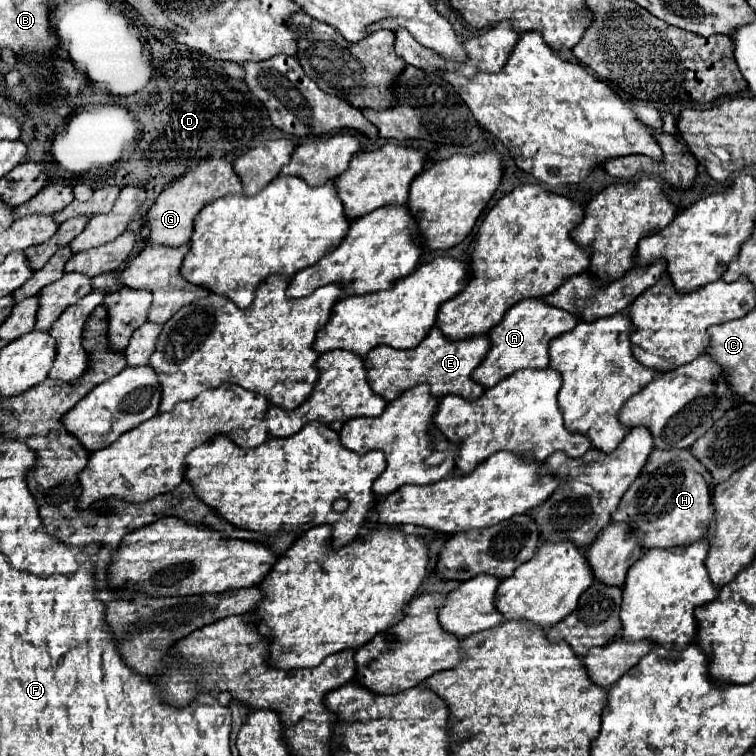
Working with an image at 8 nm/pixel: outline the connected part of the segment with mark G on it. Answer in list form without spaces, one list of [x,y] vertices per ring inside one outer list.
[[[204,159],[198,163],[198,167],[180,179],[176,179],[170,187],[166,187],[154,205],[144,215],[144,225],[150,229],[148,243],[150,245],[166,245],[166,247],[180,247],[186,245],[192,235],[192,223],[194,217],[200,213],[200,209],[220,197],[226,195],[240,195],[242,193],[242,181],[232,169],[232,163],[226,159]]]

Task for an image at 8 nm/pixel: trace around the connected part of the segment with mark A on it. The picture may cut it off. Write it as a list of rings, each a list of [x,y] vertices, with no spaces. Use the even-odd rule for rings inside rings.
[[[542,299],[520,301],[488,333],[490,349],[488,349],[484,361],[474,369],[472,379],[476,383],[482,383],[484,389],[490,389],[498,381],[510,377],[514,371],[520,371],[520,369],[546,369],[548,361],[550,361],[550,357],[548,357],[548,343],[554,337],[574,329],[578,325],[578,321],[580,319],[576,315],[570,315],[568,311],[558,309],[558,307],[550,307]]]

